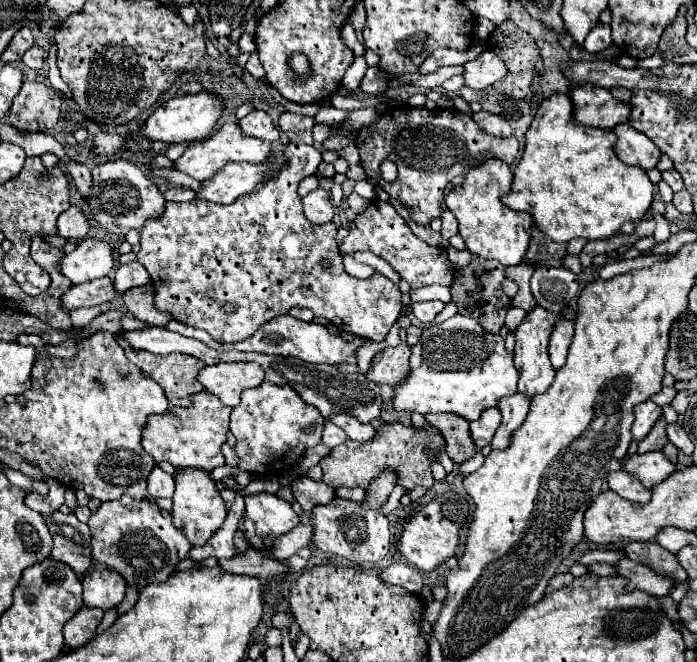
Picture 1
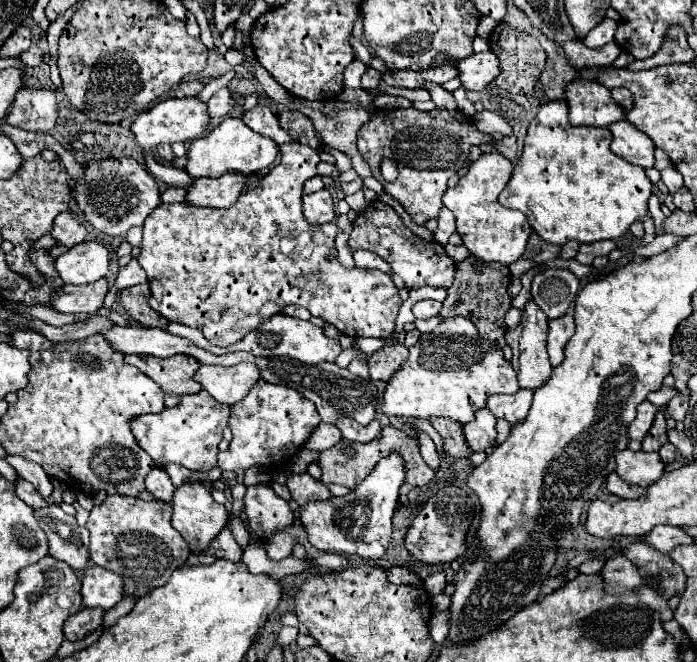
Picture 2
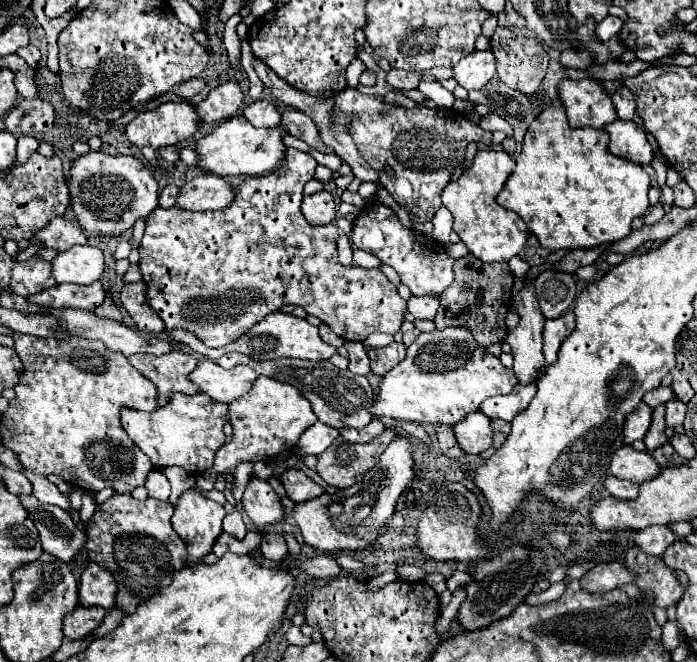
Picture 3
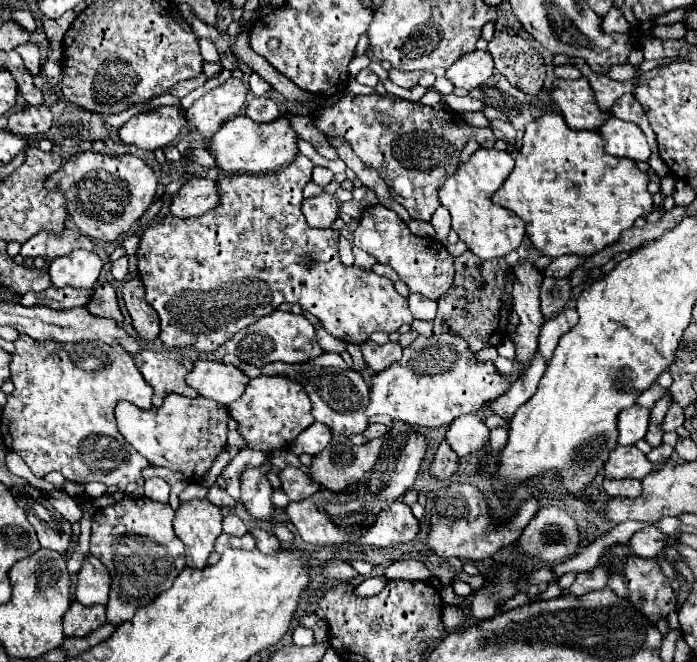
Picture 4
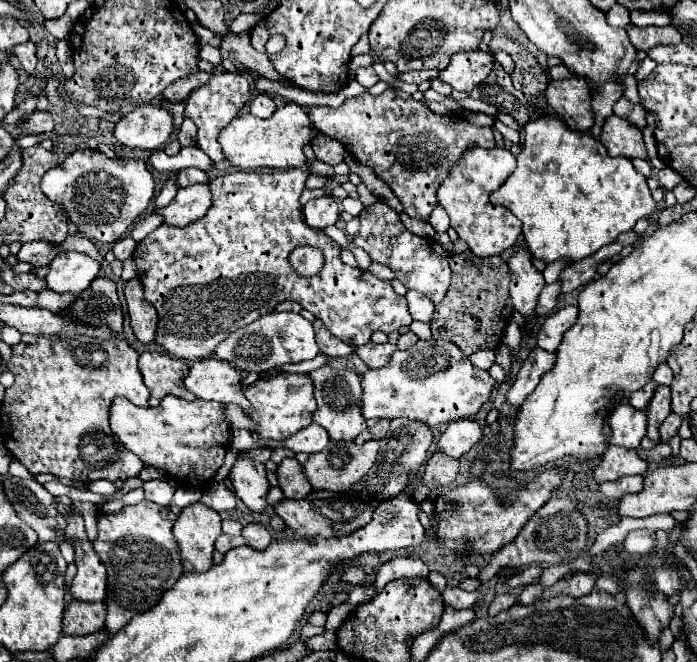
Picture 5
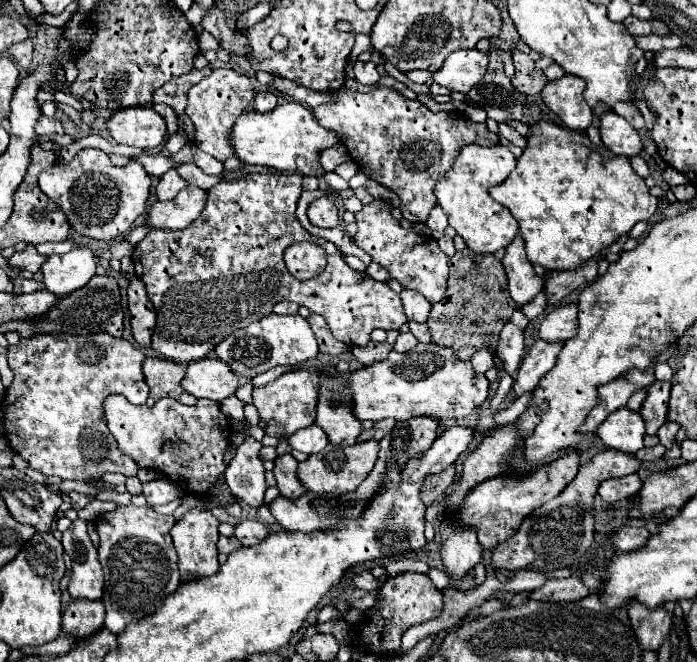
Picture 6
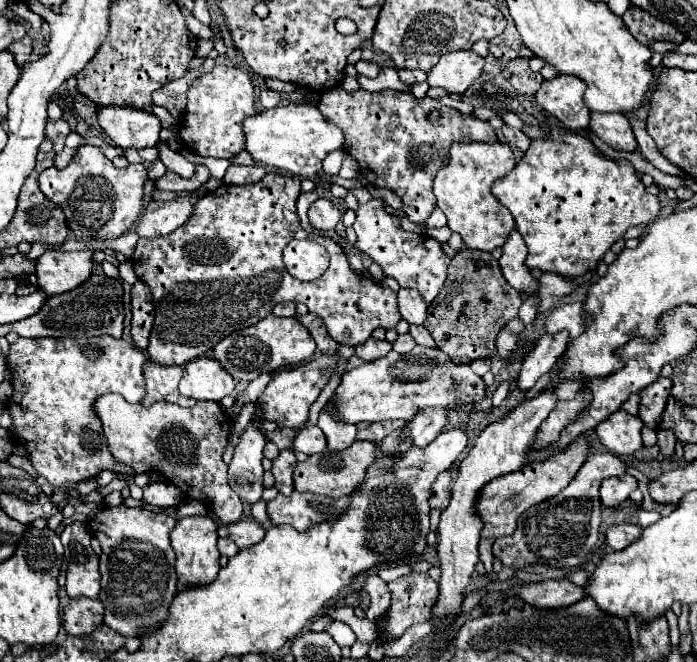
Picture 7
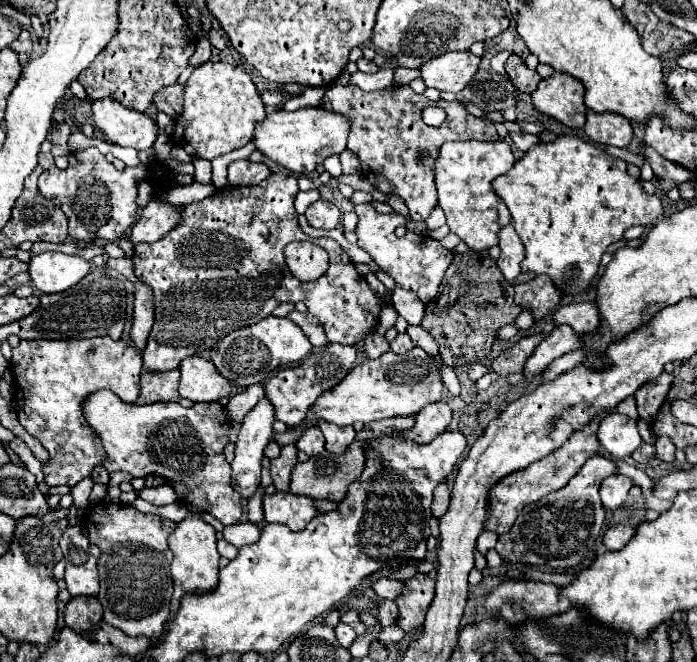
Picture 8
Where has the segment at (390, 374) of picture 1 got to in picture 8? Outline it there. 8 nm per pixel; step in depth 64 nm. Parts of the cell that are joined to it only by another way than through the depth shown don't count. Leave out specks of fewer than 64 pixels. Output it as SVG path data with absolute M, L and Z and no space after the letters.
M378 332L368 334L366 346L364 346L364 352L366 352L368 358L380 358L388 350L390 350L390 346L388 346L388 342L386 342L386 338L382 334L378 334Z

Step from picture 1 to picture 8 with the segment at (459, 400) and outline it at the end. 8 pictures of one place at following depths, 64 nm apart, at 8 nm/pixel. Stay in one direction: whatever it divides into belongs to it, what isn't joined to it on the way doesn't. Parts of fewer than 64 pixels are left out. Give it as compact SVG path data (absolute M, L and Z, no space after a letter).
M412 348L406 354L386 352L376 360L366 360L352 368L352 372L332 390L324 392L310 408L306 420L318 426L318 420L328 420L338 426L354 422L374 422L392 416L410 416L420 412L426 404L442 398L444 384L438 376L434 360L420 348Z

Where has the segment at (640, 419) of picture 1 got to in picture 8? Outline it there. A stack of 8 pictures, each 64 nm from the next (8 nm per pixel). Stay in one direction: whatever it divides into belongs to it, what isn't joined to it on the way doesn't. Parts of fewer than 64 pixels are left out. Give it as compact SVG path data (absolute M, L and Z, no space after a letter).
M616 412L608 414L600 422L598 440L612 458L628 458L642 444L642 438L636 430L636 420Z

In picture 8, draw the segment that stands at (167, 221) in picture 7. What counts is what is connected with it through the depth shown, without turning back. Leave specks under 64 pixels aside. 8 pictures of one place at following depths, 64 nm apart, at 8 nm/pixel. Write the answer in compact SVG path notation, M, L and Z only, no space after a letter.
M150 200L148 206L140 212L140 218L130 230L132 244L150 244L164 238L172 226L180 220L180 212L172 204L164 204L160 200Z

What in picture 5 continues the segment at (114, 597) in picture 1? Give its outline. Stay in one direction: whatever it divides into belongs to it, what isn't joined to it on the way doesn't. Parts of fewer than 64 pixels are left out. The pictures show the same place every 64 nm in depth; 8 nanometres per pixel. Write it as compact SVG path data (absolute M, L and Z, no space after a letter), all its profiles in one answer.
M68 496L55 497L56 508L62 514L70 514L70 522L64 530L64 542L74 546L74 564L78 568L70 592L76 600L98 602L106 596L106 568L96 556L92 542L86 536L82 516L71 511L72 500Z

